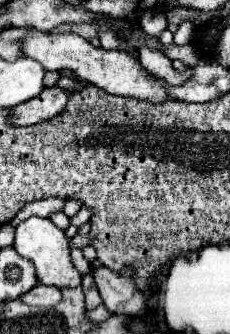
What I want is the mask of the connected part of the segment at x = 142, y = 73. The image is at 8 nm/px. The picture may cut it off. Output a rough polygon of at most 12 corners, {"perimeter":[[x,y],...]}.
{"perimeter":[[30,31],[22,53],[110,95],[166,103],[166,81],[126,51]]}

